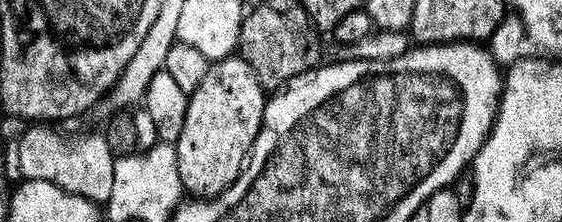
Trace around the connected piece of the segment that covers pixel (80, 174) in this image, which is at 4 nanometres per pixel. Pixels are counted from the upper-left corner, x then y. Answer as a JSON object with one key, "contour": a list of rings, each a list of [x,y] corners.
{"contour":[[[31,123],[19,137],[20,178],[28,181],[48,181],[73,195],[79,195],[96,203],[105,203],[110,197],[113,184],[113,169],[116,157],[109,151],[109,143],[102,135],[95,137],[62,137],[58,128],[47,123]]]}

